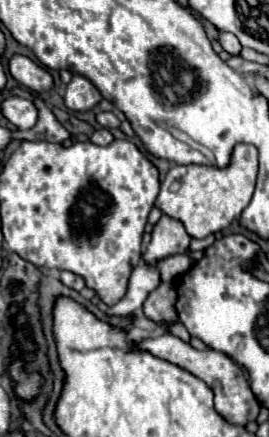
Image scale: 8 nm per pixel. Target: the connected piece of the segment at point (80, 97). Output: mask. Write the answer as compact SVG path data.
M80 74L72 76L72 82L66 86L66 94L64 94L64 102L70 110L86 112L86 110L96 108L100 100L102 100L102 94L88 78Z

